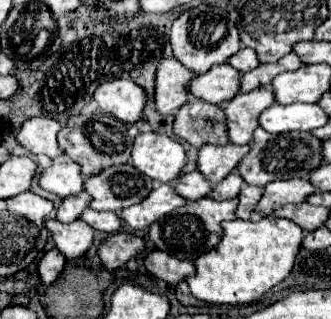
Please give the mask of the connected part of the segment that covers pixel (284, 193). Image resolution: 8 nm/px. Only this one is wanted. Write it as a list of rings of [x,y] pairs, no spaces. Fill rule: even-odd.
[[[289,179],[289,181],[273,181],[263,187],[263,197],[259,205],[255,205],[257,213],[269,215],[273,209],[287,203],[303,203],[307,195],[311,195],[315,187],[307,179]]]

